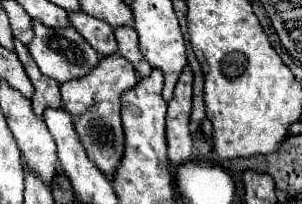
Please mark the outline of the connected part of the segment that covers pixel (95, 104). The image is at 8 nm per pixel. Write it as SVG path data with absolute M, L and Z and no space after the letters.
M119 53L103 57L99 61L99 67L91 71L91 75L85 75L83 79L67 81L61 85L61 97L63 97L63 109L71 115L75 131L79 135L81 145L85 147L87 157L109 177L113 179L125 151L125 133L121 125L121 95L123 91L137 85L135 69L133 65L121 57Z

